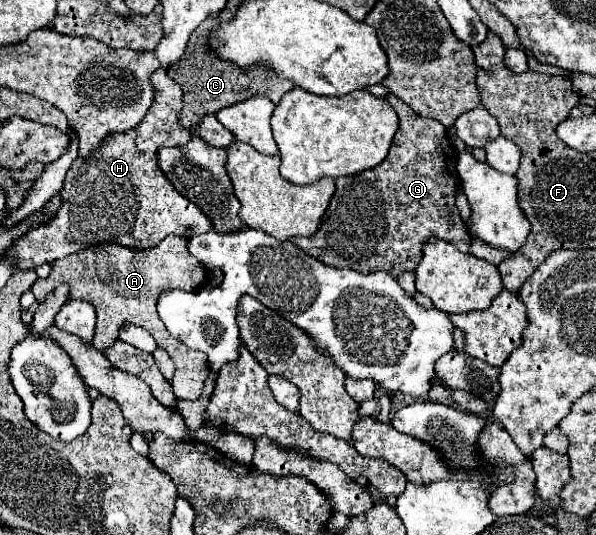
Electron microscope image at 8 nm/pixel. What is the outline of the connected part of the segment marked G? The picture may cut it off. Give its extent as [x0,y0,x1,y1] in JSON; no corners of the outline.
[292,93,470,277]

